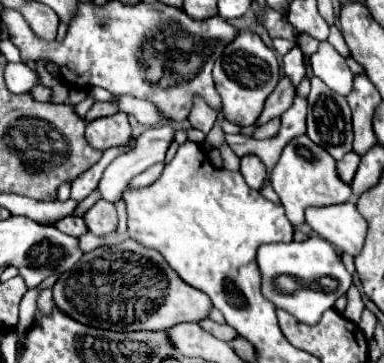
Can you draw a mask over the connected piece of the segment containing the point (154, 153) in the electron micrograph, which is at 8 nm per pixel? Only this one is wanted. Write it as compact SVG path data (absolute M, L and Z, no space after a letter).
M169 124L147 128L127 152L117 156L105 168L95 188L101 194L101 198L109 202L117 202L133 176L141 174L145 168L149 168L155 162L163 162L165 152L173 140L173 132L175 130Z

